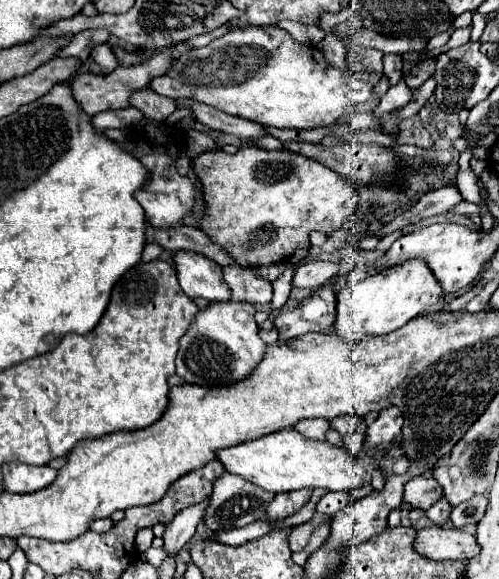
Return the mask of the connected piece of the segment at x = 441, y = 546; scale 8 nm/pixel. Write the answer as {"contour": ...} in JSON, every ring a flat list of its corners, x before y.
{"contour":[[425,527,417,529,413,549,427,559,471,559,477,557,477,541,463,529]]}

